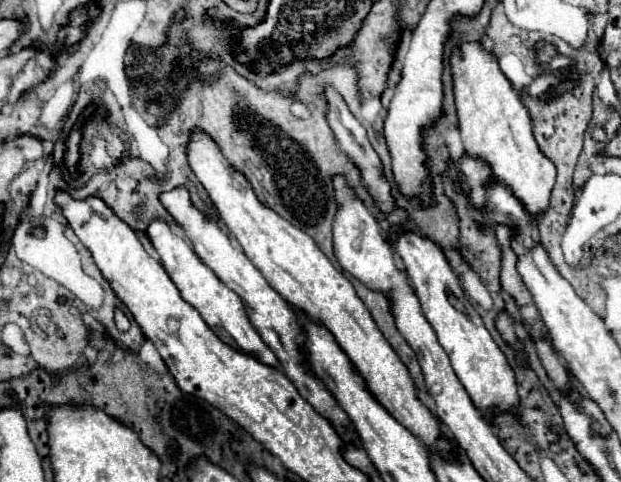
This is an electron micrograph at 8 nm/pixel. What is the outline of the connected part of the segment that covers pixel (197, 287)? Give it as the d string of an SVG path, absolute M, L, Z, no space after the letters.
M153 221L147 227L147 237L153 243L155 251L159 253L161 263L163 263L165 271L169 273L171 281L177 285L181 297L187 303L191 303L201 313L201 317L205 319L205 323L211 327L211 331L223 343L229 343L231 347L235 347L237 351L243 351L247 355L255 355L255 359L259 359L261 363L267 363L269 367L279 367L279 361L275 359L275 353L263 343L263 339L259 337L259 333L249 323L245 307L243 307L239 295L235 295L227 285L223 285L217 279L217 275L195 255L195 251L193 251L193 247L191 247L189 241L185 241L183 237L179 237L163 221Z

